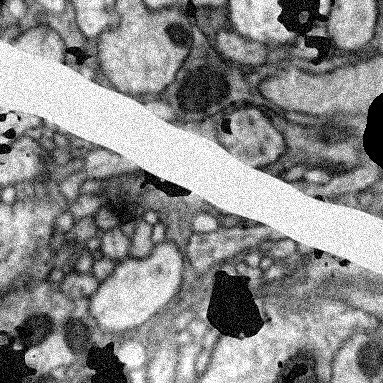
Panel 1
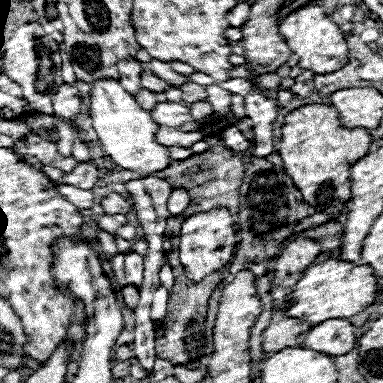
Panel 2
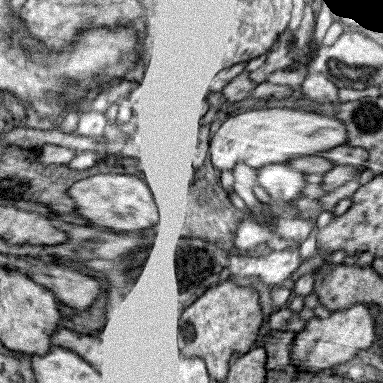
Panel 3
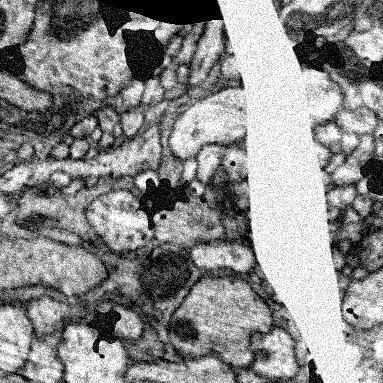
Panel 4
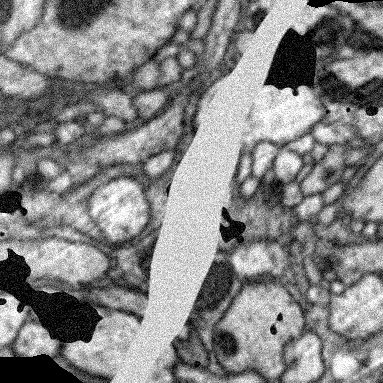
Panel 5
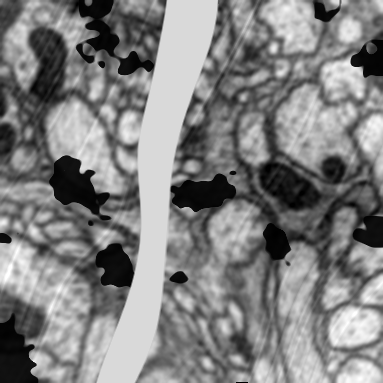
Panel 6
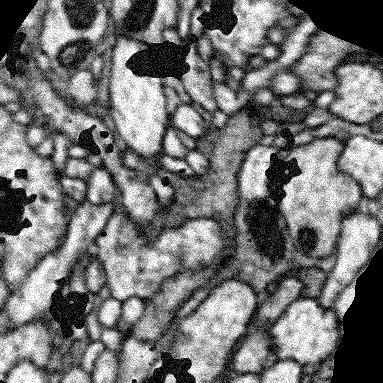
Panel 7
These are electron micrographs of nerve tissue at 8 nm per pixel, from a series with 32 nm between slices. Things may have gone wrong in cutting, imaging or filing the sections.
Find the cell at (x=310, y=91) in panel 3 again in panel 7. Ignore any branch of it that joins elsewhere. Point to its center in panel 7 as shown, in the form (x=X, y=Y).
(x=82, y=88)

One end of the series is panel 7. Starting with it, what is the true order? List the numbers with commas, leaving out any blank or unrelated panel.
7, 6, 5, 4, 1, 2, 3

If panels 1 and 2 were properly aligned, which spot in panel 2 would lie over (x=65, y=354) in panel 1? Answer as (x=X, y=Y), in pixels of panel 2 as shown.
(x=72, y=37)

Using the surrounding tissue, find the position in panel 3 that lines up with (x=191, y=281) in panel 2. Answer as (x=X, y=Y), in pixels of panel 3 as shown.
(x=71, y=187)

